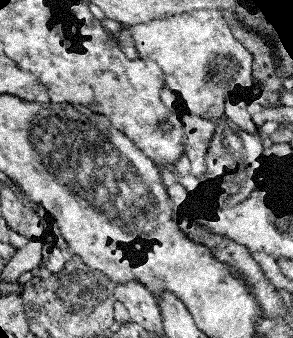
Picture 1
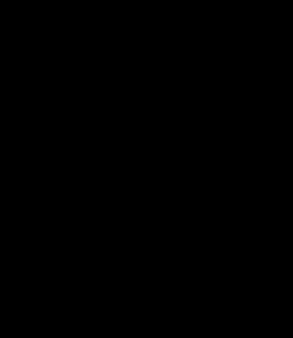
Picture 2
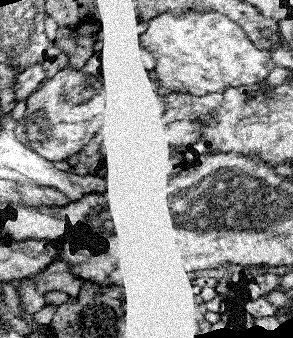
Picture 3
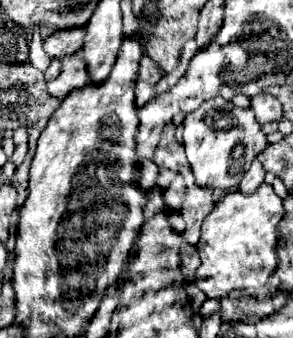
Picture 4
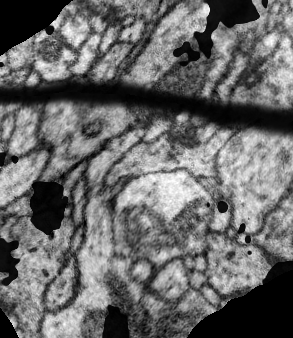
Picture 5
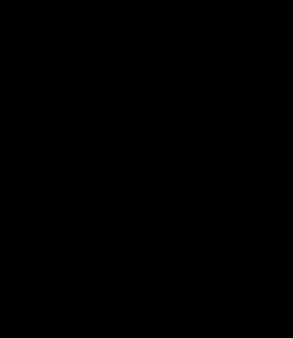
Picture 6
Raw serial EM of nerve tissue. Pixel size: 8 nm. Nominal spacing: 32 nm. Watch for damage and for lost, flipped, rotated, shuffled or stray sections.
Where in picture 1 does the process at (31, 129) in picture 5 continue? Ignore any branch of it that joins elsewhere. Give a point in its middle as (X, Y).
(145, 310)

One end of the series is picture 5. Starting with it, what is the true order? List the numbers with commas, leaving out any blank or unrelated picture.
5, 4, 3, 1

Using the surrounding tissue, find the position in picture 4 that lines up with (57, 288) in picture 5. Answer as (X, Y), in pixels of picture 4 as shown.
(206, 22)

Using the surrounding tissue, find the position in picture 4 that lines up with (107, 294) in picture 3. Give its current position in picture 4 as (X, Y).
(40, 117)

